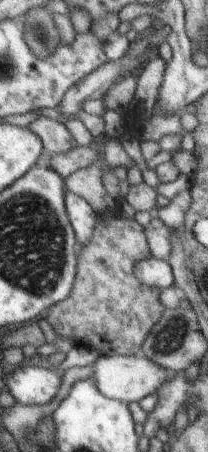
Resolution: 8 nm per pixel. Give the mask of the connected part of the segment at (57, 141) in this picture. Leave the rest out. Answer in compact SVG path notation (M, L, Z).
M39 116L27 127L41 140L43 149L55 154L65 154L78 146L63 123L46 116Z

